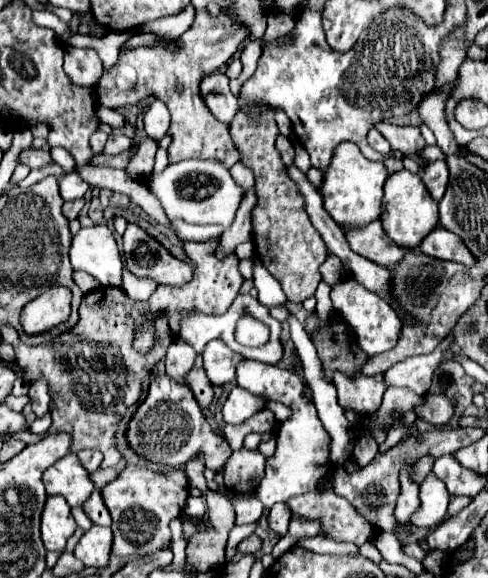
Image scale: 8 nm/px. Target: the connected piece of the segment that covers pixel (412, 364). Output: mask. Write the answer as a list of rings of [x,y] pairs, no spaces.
[[[453,335],[445,337],[433,353],[421,355],[421,357],[409,357],[407,361],[393,365],[383,375],[385,387],[395,387],[395,385],[407,387],[407,389],[411,389],[423,397],[431,387],[431,377],[433,377],[433,371],[437,369],[437,365],[441,363],[443,351],[449,349],[451,341],[453,341]]]

